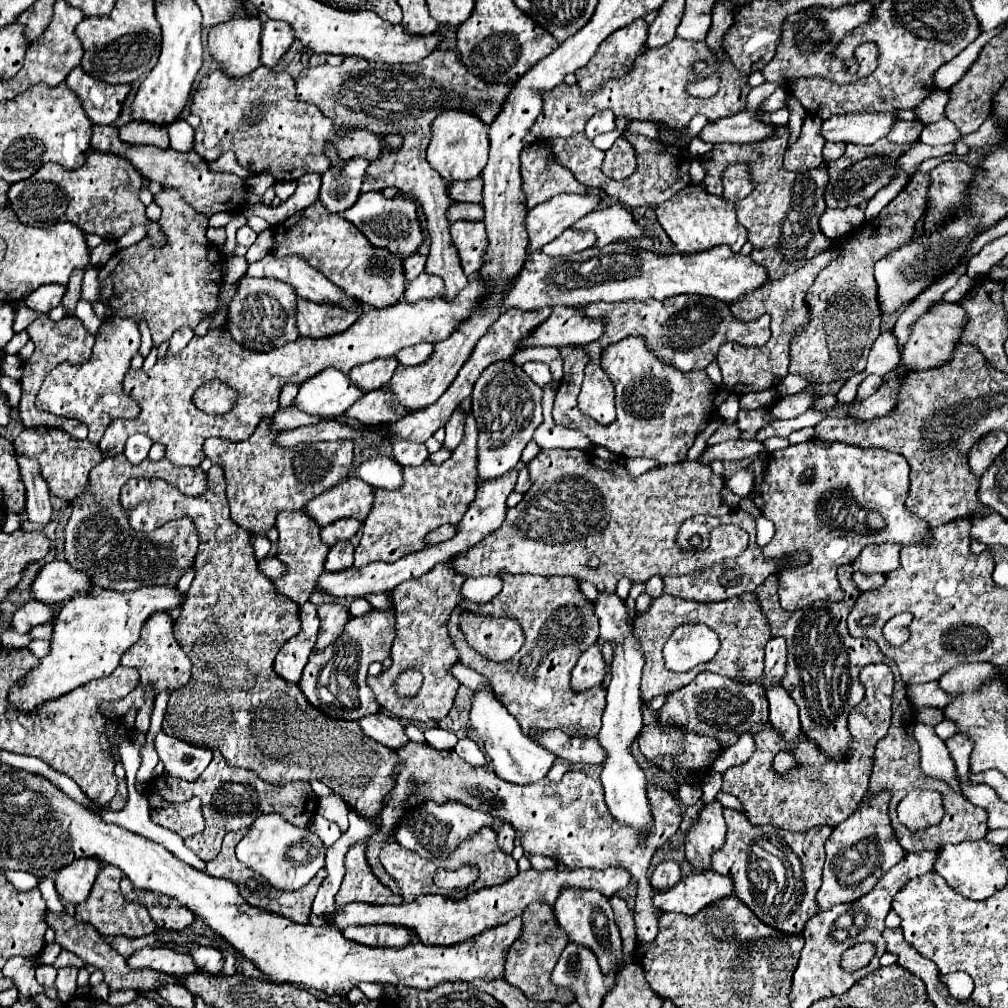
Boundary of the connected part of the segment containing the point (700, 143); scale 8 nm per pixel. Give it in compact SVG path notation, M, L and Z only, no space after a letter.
M695 137L691 140L687 150L691 157L696 158L711 150L712 147L713 144L704 142L703 140Z

